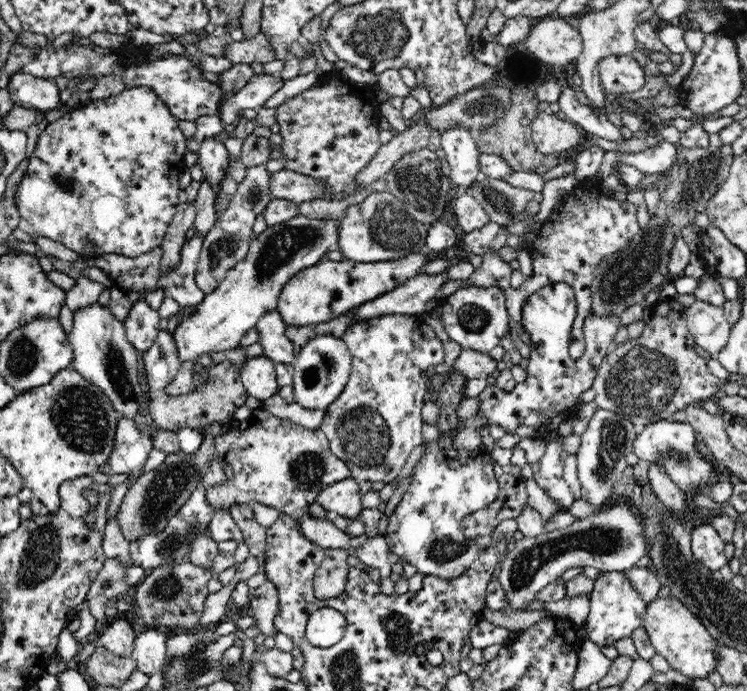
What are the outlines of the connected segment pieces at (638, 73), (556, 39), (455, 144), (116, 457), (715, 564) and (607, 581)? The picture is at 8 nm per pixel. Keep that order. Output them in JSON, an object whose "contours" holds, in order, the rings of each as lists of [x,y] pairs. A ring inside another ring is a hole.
{"contours":[[[[610,56],[598,64],[601,88],[612,94],[630,94],[644,88],[644,69],[632,56]]],[[[551,16],[544,17],[541,22],[538,22],[524,42],[530,55],[557,67],[567,66],[572,60],[577,59],[583,50],[583,41],[578,28],[573,28],[562,18],[554,20]]],[[[458,126],[441,132],[441,145],[450,165],[452,185],[464,186],[468,190],[482,176],[479,166],[481,152],[477,142],[466,128]]],[[[120,416],[108,464],[116,474],[142,472],[152,449],[148,435],[144,435],[132,419]]],[[[701,525],[691,529],[691,551],[695,560],[699,560],[710,570],[719,571],[728,558],[724,555],[724,540],[711,525]]],[[[604,571],[594,581],[594,590],[590,593],[590,611],[585,622],[589,639],[598,646],[612,646],[617,640],[630,637],[642,626],[646,608],[647,603],[634,591],[624,573]]]]}

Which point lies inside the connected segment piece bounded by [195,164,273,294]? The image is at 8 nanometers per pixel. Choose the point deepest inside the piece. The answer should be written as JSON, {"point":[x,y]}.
{"point":[227,242]}

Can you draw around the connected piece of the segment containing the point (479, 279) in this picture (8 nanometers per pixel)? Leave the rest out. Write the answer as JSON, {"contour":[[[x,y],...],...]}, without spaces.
{"contour":[[[488,249],[486,253],[481,253],[482,265],[475,268],[475,271],[466,280],[468,286],[490,288],[498,286],[506,290],[511,285],[510,274],[512,267],[499,256],[499,252]]]}

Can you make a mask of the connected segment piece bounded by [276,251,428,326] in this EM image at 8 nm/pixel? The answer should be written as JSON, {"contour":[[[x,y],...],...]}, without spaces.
{"contour":[[[425,251],[410,254],[399,260],[372,263],[355,262],[349,259],[341,262],[322,259],[318,264],[297,272],[284,285],[276,309],[288,325],[308,326],[308,324],[328,322],[340,317],[347,310],[385,295],[419,275],[420,268],[428,263],[426,255]]]}

